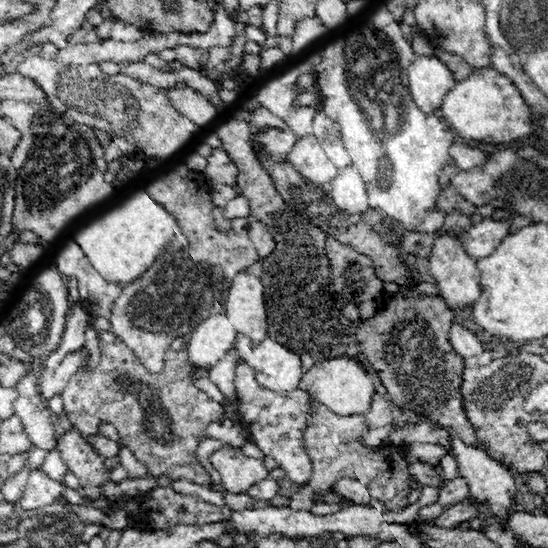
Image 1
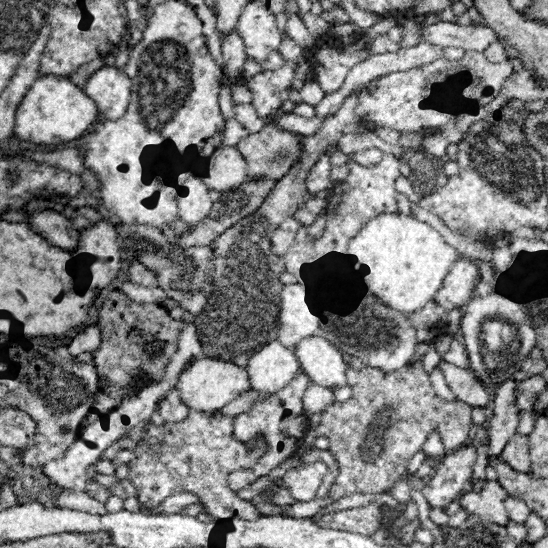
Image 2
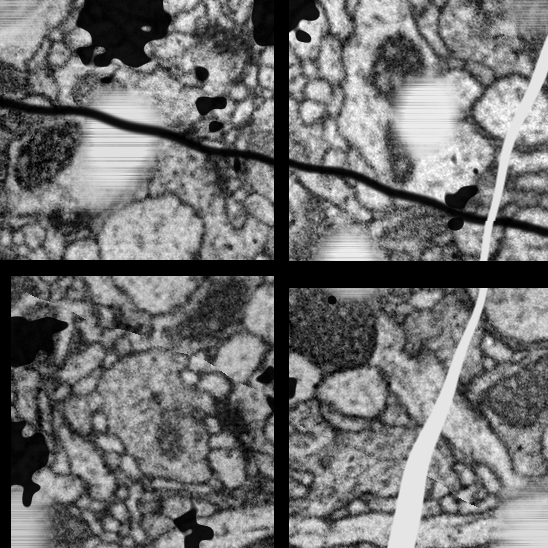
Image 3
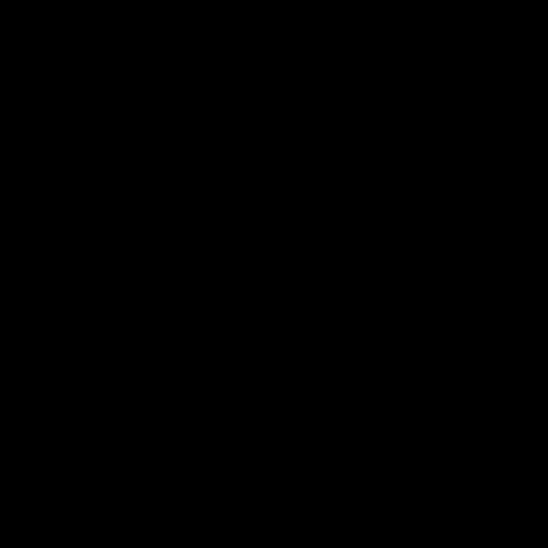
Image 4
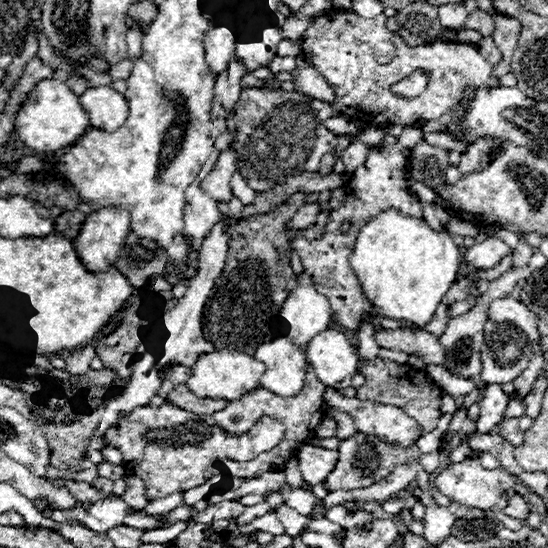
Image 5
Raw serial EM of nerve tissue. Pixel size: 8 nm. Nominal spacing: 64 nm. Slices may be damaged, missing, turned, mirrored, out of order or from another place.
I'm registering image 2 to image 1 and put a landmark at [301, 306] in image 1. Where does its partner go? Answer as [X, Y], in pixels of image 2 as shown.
[242, 308]

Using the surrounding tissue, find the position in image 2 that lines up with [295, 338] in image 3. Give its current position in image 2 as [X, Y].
[274, 330]

